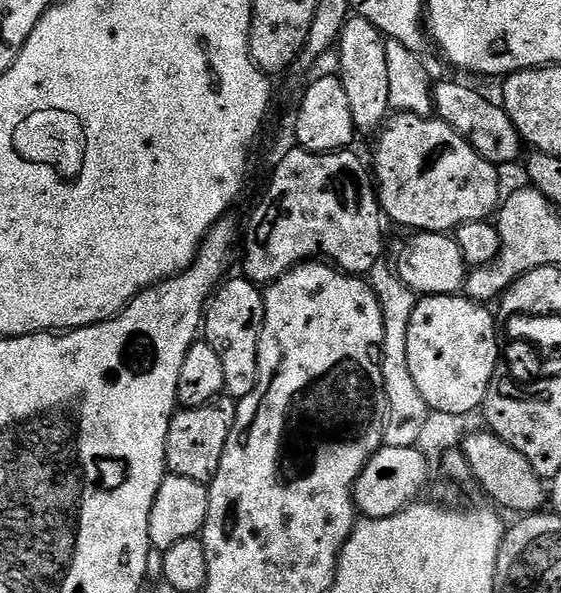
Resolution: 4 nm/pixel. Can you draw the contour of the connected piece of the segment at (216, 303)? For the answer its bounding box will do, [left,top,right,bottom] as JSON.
[202,279,265,399]

